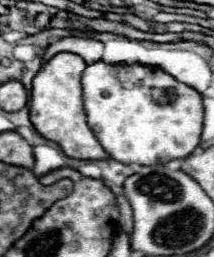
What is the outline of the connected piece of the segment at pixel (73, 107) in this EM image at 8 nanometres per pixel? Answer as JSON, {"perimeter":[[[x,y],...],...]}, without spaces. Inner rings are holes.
{"perimeter":[[[57,53],[51,61],[47,61],[33,79],[29,119],[41,137],[57,143],[67,157],[103,161],[109,159],[109,153],[99,145],[93,131],[89,129],[81,101],[81,75],[85,67],[85,61],[73,53]]]}

